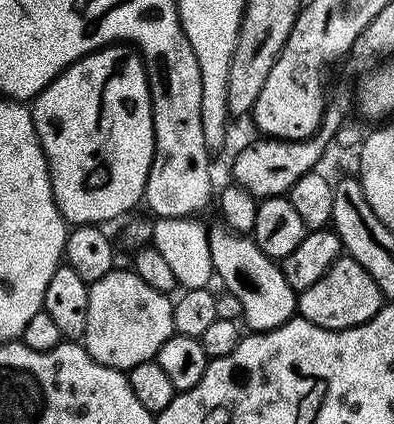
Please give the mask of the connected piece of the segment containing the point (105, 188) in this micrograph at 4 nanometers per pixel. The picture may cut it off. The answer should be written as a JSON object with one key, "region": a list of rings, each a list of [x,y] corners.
{"region":[[[108,45],[71,63],[35,96],[30,113],[39,144],[47,158],[55,204],[68,224],[107,225],[110,219],[144,202],[143,190],[155,156],[155,134],[147,67],[136,48]]]}

